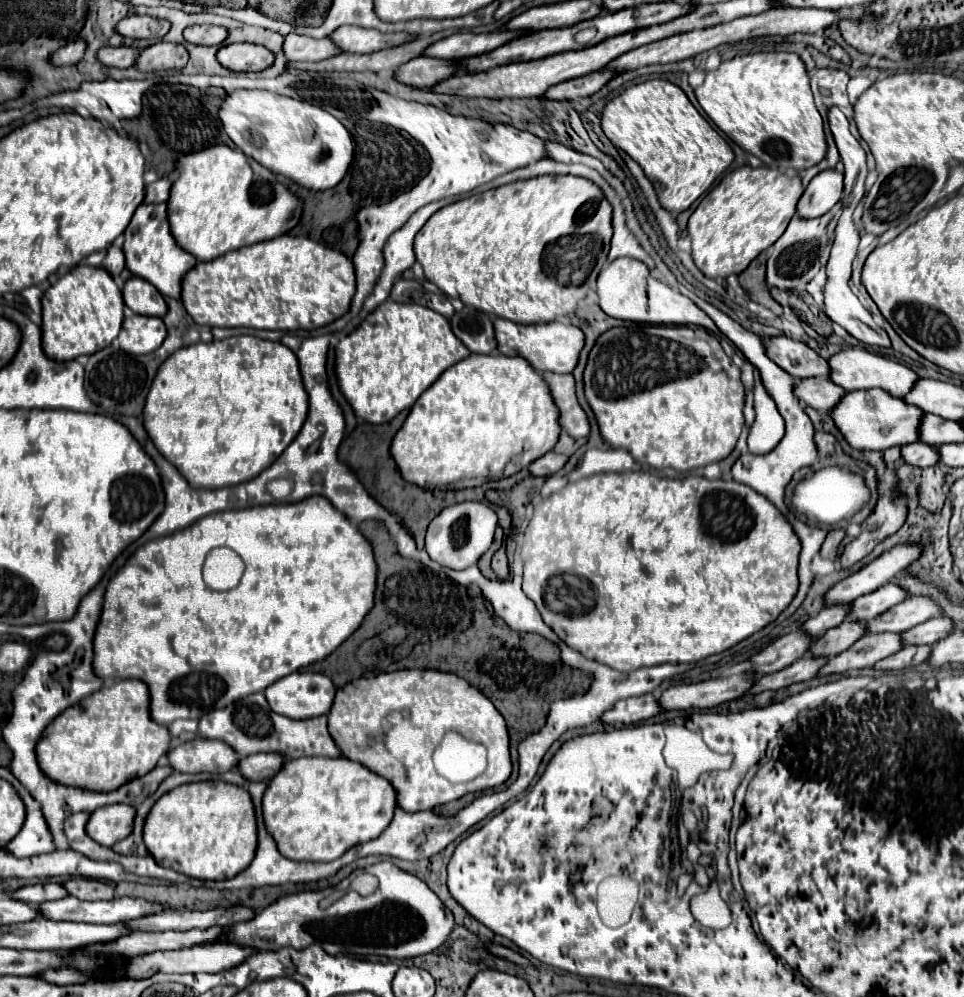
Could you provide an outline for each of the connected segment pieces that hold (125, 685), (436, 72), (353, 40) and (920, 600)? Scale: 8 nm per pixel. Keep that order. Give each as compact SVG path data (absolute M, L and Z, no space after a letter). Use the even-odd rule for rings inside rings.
M122 679L88 695L80 703L68 707L64 715L52 719L52 723L44 729L40 743L36 743L36 757L40 767L56 783L64 783L66 787L84 787L90 791L114 791L116 787L146 775L170 749L168 729L150 719L148 705L148 687L138 679Z
M416 57L416 59L410 59L408 63L400 65L394 71L394 79L404 85L410 85L410 87L424 89L424 87L432 87L440 79L448 79L454 73L456 73L456 67L452 61Z
M352 25L338 27L328 37L344 53L374 53L386 47L400 45L408 39L414 39L406 33L380 33L376 29L362 29L362 27L352 27Z
M908 597L904 603L890 607L884 615L868 621L866 633L904 633L940 613L940 607L930 597Z

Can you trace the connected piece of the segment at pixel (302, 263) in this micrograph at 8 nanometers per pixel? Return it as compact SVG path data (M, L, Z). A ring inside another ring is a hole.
M282 235L254 243L212 261L198 261L182 279L186 313L208 327L254 327L298 331L340 319L356 291L352 261L308 237Z

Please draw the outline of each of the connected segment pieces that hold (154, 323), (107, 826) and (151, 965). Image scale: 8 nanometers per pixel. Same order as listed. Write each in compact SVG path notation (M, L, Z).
M124 308L124 319L118 345L130 355L146 355L156 351L166 339L166 325L158 317L144 317Z
M116 803L112 807L100 807L100 811L92 813L88 819L88 837L104 847L112 847L114 843L126 839L132 833L134 823L134 807Z
M214 943L214 945L196 945L180 951L154 951L148 955L136 955L132 957L132 963L128 963L128 977L130 979L146 979L154 973L216 973L226 971L230 967L240 965L250 953L254 953L248 947L240 947L234 943Z

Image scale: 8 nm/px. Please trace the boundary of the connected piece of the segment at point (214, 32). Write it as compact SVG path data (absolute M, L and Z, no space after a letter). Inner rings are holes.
M190 25L184 29L184 39L188 43L196 43L196 45L220 45L226 37L226 29L224 27L216 27L216 25Z

